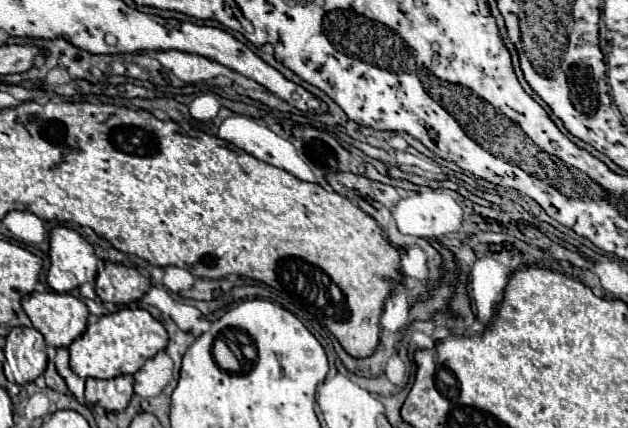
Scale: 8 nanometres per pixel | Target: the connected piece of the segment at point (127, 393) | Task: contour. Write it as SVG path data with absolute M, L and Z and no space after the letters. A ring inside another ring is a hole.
M121 374L109 380L87 378L85 400L87 404L97 404L107 412L121 412L133 396L133 376Z

